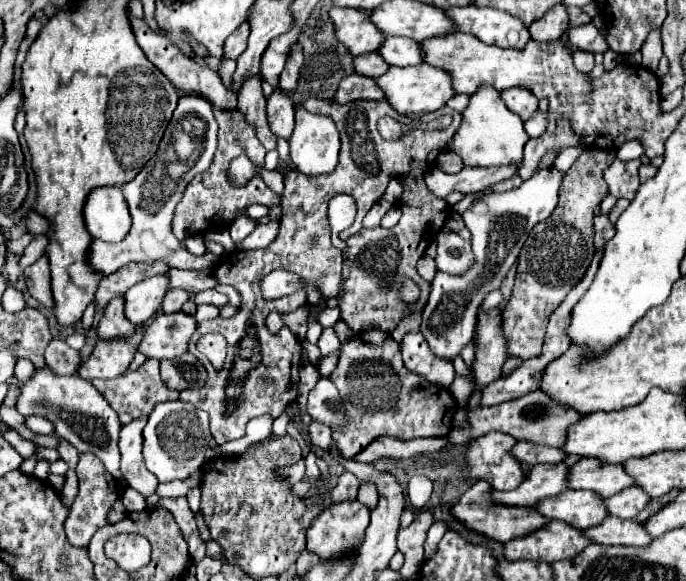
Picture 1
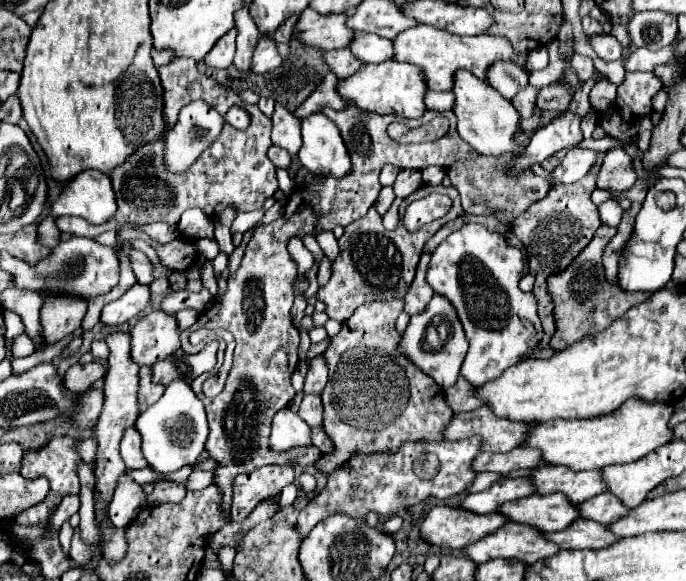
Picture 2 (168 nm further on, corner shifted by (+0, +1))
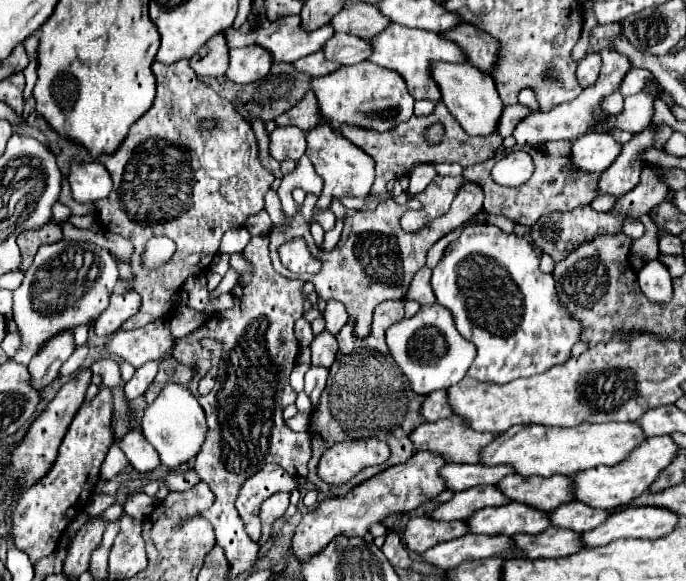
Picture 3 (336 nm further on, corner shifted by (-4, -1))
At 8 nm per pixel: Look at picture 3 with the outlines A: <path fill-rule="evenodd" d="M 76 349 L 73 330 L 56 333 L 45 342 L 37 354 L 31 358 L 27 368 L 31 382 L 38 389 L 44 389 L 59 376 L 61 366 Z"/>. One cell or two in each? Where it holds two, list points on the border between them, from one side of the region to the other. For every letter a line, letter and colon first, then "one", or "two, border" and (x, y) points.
A: one

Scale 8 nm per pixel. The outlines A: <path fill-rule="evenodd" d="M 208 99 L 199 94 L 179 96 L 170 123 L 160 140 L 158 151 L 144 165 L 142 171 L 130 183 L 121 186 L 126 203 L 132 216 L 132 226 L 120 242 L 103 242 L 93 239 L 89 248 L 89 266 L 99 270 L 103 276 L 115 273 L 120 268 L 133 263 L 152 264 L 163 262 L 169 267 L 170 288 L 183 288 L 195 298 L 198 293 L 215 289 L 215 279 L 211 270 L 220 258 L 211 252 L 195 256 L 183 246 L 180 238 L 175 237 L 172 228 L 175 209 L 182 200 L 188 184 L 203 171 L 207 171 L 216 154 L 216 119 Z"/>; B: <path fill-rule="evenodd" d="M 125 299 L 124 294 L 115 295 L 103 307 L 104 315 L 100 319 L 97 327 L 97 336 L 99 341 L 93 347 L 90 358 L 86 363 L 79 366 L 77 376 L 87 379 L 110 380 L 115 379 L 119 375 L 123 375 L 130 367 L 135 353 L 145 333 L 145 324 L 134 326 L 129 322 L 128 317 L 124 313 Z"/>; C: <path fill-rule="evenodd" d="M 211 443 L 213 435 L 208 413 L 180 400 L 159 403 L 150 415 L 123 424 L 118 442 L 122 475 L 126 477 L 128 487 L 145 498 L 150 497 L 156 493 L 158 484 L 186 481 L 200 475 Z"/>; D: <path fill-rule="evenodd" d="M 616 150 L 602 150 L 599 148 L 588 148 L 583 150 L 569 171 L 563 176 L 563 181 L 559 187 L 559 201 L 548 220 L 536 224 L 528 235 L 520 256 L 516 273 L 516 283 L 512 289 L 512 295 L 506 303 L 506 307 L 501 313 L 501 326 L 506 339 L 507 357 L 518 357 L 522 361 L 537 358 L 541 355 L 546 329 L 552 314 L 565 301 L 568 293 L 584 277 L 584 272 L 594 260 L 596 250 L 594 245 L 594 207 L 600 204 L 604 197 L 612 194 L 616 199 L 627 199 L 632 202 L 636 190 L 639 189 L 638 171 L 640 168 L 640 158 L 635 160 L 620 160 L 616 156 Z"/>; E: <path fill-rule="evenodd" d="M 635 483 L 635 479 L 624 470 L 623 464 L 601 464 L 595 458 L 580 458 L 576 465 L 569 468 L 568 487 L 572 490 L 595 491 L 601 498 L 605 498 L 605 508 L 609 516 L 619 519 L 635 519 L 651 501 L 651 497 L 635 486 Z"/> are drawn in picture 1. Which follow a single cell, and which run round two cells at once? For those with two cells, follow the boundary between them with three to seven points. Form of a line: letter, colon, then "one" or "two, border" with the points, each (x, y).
A: two, border (169, 269), (174, 267), (209, 271)
B: two, border (135, 326), (129, 337), (99, 339)
C: two, border (147, 416), (142, 429), (141, 455), (144, 465), (159, 483)
D: two, border (616, 157), (602, 174), (609, 193)
E: two, border (634, 484), (619, 490), (605, 498)

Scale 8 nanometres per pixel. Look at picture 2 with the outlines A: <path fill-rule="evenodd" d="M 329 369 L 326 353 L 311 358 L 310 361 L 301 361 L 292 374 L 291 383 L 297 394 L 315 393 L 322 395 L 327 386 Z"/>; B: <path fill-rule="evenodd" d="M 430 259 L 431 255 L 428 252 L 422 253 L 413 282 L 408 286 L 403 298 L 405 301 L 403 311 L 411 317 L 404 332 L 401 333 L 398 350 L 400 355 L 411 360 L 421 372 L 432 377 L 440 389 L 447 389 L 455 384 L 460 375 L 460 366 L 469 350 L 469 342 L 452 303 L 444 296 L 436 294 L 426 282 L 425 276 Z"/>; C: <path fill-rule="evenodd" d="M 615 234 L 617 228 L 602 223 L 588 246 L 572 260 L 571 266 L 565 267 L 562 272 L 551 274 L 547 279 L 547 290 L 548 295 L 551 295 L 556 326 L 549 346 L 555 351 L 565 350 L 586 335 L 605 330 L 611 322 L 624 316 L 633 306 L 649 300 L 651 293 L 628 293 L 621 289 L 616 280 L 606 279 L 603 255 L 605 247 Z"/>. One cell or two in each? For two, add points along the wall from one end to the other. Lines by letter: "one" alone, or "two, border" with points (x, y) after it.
A: two, border (307, 361), (302, 386), (303, 391)
B: two, border (434, 292), (425, 308), (411, 316)
C: one

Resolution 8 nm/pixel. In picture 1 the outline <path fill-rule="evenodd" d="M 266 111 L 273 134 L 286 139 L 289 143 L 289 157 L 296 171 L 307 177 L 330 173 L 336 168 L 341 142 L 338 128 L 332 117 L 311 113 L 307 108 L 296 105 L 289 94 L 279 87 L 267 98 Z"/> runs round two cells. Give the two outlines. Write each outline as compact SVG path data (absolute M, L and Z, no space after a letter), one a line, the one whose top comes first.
M279 87L267 98L266 111L273 134L286 140L290 138L295 126L295 108L296 104L289 94Z
M296 105L295 126L287 142L290 145L290 161L296 171L303 173L305 177L330 173L336 168L341 142L338 128L332 117L311 113L307 108Z

